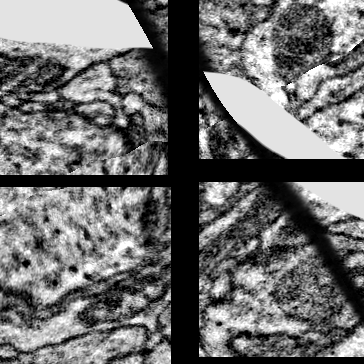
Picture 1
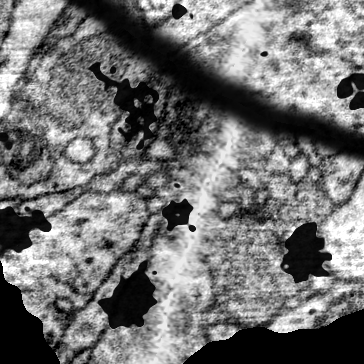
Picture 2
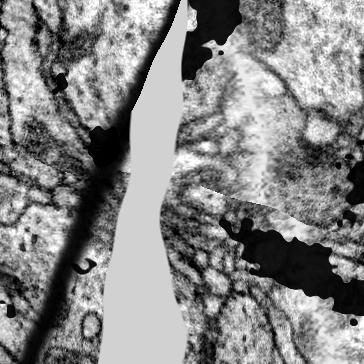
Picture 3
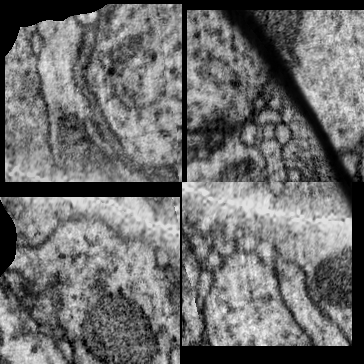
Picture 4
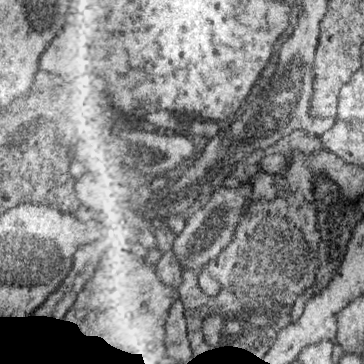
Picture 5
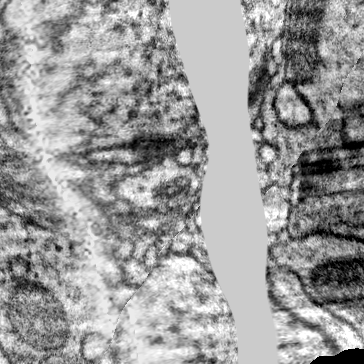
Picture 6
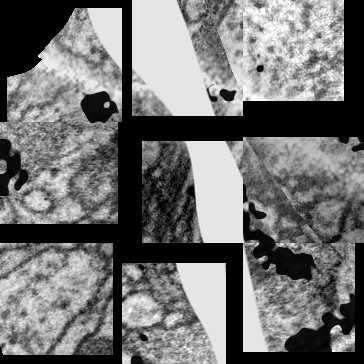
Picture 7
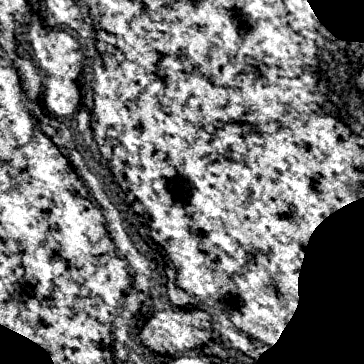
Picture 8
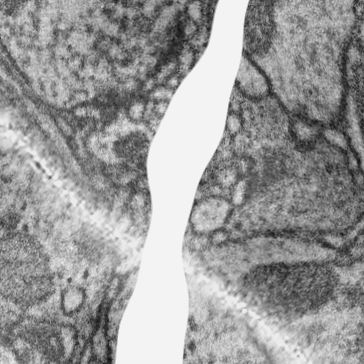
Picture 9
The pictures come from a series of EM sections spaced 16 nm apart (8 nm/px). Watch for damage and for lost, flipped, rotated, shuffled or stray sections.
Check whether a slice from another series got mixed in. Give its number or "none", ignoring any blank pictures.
8

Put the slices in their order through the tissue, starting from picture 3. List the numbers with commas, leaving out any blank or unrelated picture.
3, 6, 9, 4, 7, 2, 1, 5

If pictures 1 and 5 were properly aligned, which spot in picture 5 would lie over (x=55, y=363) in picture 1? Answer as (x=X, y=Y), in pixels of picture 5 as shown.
(x=339, y=34)

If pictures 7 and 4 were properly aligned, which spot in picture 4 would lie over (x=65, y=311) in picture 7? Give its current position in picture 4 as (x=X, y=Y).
(x=269, y=301)

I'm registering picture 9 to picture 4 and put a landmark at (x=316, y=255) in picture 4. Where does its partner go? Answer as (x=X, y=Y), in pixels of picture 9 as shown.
(x=241, y=265)

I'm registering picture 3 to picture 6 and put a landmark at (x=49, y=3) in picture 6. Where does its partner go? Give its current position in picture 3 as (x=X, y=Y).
(x=84, y=11)

